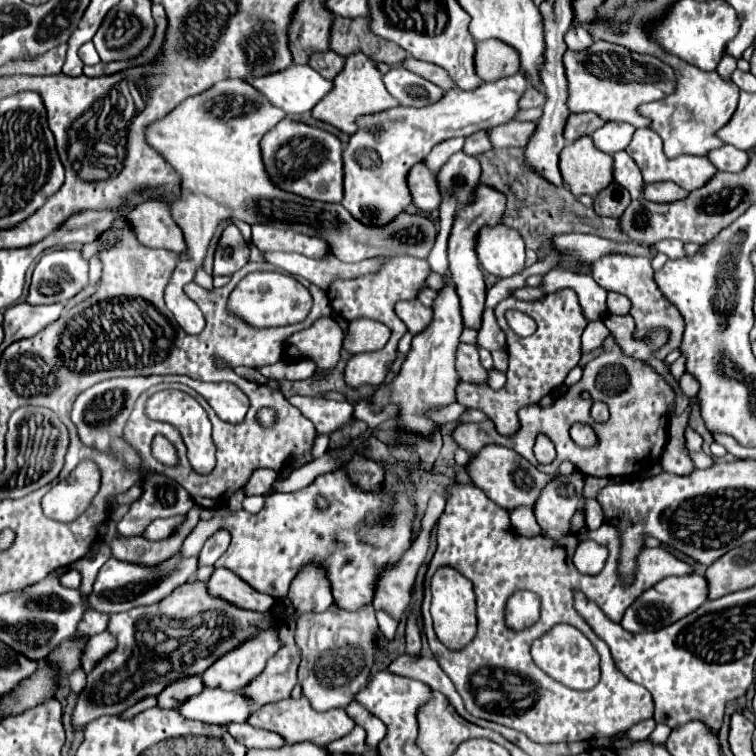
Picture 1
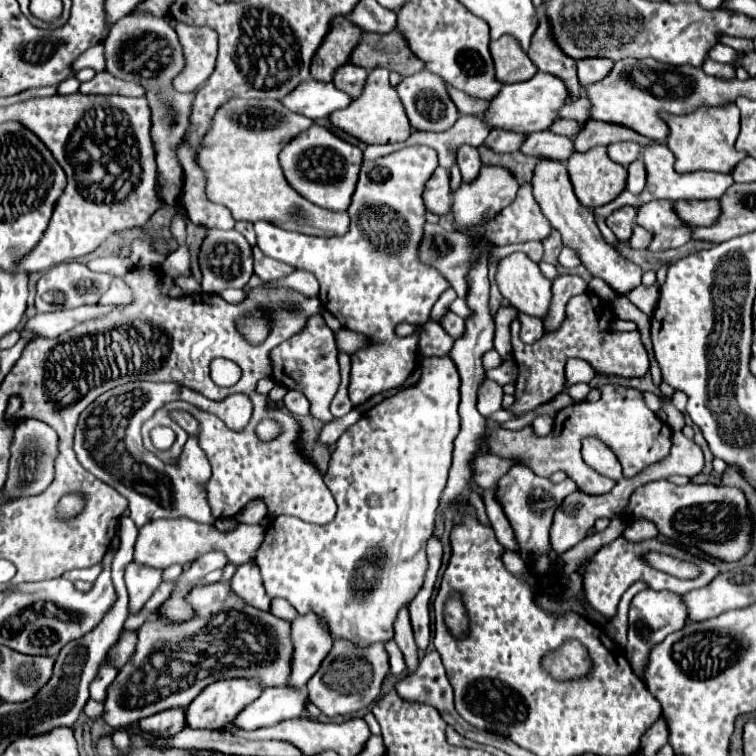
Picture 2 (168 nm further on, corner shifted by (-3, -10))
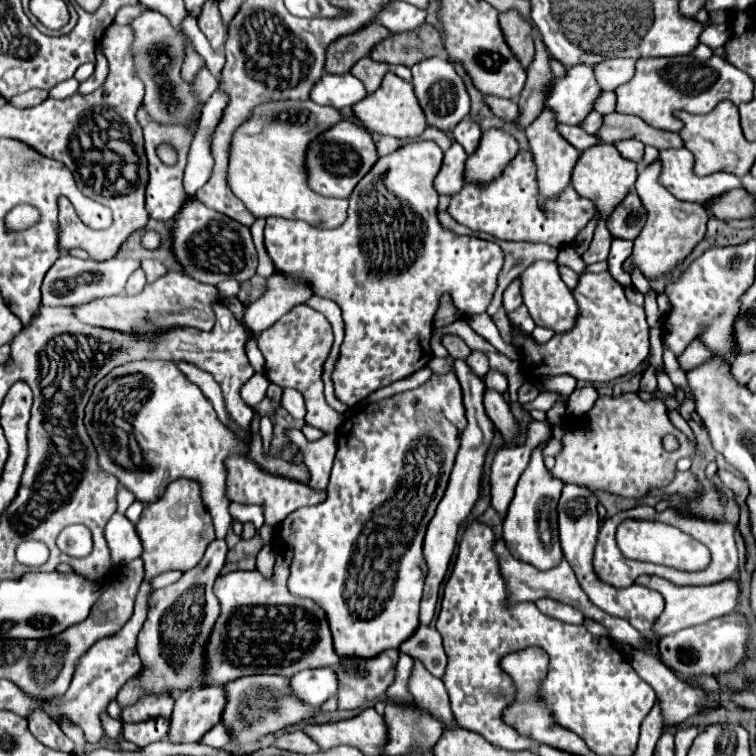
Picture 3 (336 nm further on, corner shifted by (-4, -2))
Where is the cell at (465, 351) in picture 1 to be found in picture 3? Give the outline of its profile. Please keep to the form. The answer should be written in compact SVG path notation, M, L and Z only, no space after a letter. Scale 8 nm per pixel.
M486 390L486 394L484 394L484 406L486 406L486 414L490 416L490 420L500 430L500 434L502 434L502 438L506 442L512 442L512 440L516 440L520 436L522 428L520 428L518 420L512 416L510 406L504 402L502 394Z

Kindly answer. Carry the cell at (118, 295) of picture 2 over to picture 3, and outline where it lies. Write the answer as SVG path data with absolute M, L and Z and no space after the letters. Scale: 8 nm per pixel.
M134 270L132 276L128 278L128 284L126 284L126 294L138 294L146 284L146 278L144 278L144 272L142 270Z

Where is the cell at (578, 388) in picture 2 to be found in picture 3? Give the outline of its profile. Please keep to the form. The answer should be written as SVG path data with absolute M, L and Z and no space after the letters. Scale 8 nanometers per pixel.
M592 386L574 390L572 396L568 398L568 414L570 416L576 416L576 418L584 416L594 406L596 398L598 398L598 394L596 394L596 390Z

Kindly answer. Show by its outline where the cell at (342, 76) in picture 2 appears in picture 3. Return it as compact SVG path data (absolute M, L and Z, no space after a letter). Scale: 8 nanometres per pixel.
M362 58L360 62L356 62L356 66L352 68L352 74L366 86L368 92L374 92L382 80L384 80L384 74L388 74L392 68L388 64L380 64L372 58Z

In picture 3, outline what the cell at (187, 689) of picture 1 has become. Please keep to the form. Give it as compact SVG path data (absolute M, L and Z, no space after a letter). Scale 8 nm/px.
M158 718L158 720L148 720L140 724L124 724L124 738L136 746L148 746L152 742L162 740L168 734L168 720Z

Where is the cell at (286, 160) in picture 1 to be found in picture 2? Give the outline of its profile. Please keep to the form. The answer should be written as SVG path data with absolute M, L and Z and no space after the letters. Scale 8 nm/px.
M317 124L311 126L309 130L303 130L303 134L295 136L279 154L283 174L293 190L297 190L305 200L321 208L339 212L347 210L351 204L351 194L357 184L361 160L363 152L357 146L347 144L327 128Z

